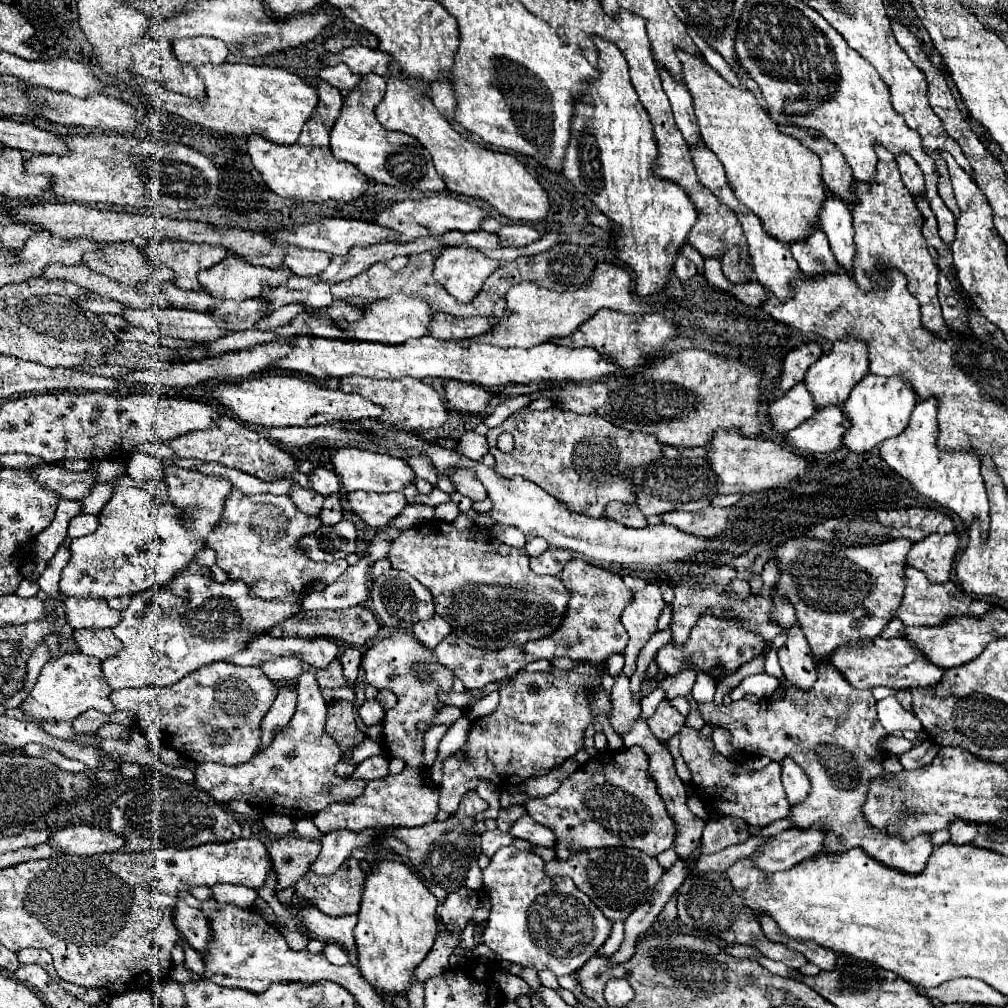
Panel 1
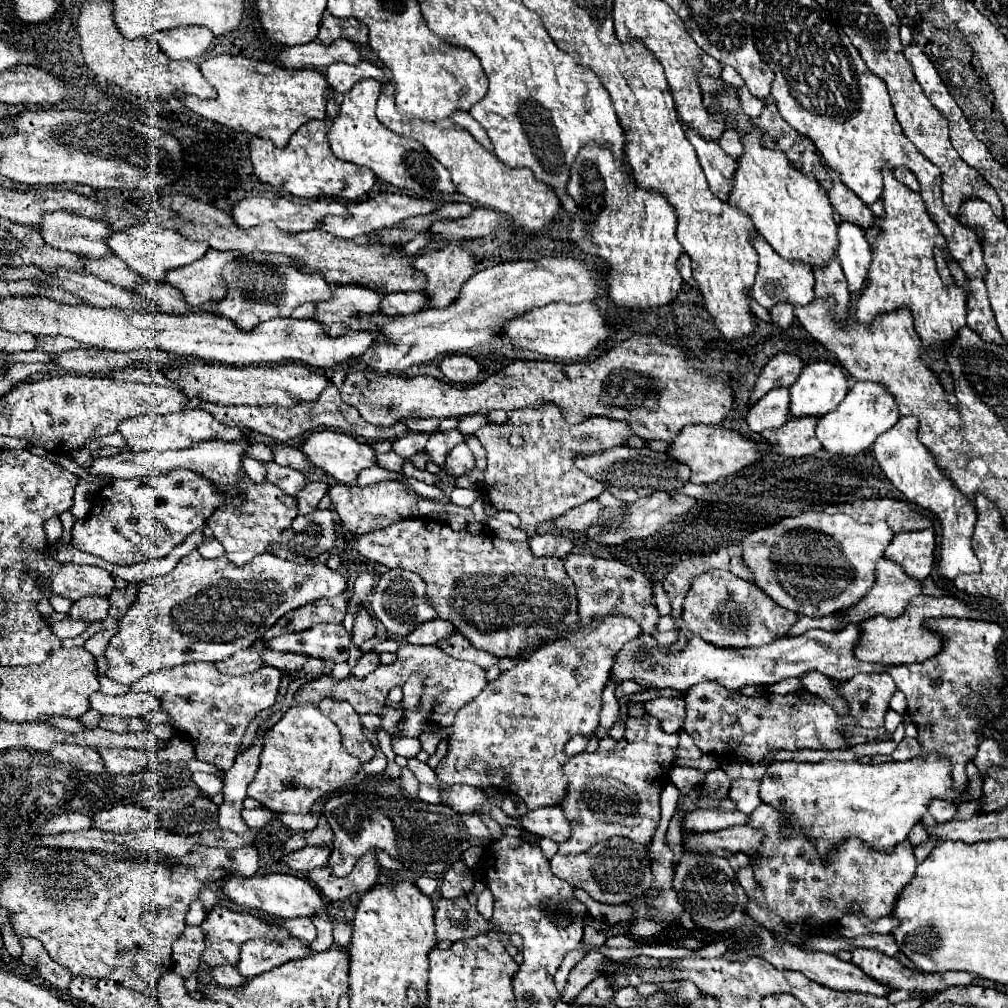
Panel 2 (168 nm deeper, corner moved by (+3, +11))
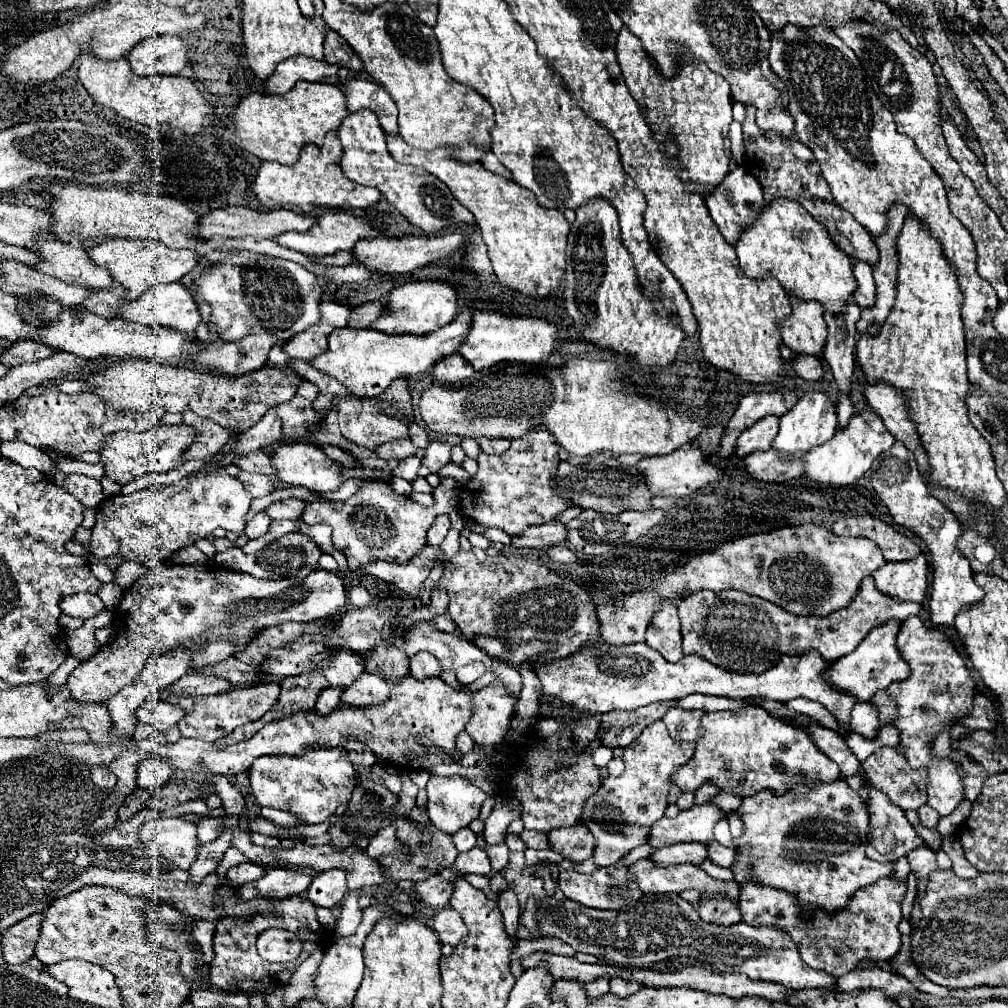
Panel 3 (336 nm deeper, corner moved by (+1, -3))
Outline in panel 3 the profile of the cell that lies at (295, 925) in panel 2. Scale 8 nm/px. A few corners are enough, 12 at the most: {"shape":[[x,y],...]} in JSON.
{"shape":[[315,947],[299,965],[285,987],[285,1003],[291,1007],[301,997],[315,993],[313,975],[323,949]]}

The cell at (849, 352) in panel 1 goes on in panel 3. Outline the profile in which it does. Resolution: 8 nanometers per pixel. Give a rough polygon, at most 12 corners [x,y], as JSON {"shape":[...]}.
{"shape":[[805,393],[781,417],[773,449],[803,457],[837,431],[835,403]]}

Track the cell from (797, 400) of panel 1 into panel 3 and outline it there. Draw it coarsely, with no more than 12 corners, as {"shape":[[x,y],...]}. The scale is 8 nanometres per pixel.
{"shape":[[767,415],[745,429],[737,455],[767,451],[779,431],[779,417]]}

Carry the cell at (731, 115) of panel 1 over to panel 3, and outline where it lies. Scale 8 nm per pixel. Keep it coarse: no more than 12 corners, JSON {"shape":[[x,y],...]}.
{"shape":[[797,201],[747,225],[737,257],[805,301],[843,313],[851,259]]}

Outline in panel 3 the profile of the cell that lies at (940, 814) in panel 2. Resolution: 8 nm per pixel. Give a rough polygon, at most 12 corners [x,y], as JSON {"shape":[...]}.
{"shape":[[929,805],[919,807],[923,827],[937,827],[939,813]]}

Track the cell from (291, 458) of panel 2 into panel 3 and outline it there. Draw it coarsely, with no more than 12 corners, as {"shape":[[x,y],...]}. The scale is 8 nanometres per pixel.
{"shape":[[253,451],[235,465],[249,473],[277,477],[271,455]]}

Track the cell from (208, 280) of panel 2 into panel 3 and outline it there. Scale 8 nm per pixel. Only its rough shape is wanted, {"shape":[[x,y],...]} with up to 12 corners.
{"shape":[[183,281],[155,285],[121,319],[195,331],[195,297]]}

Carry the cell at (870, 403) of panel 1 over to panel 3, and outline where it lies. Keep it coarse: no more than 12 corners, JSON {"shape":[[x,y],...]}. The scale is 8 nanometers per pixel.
{"shape":[[863,409],[807,451],[805,477],[853,485],[895,437]]}

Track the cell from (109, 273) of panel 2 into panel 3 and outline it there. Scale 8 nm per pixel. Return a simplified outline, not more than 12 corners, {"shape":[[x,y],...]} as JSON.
{"shape":[[39,239],[35,269],[65,283],[115,283],[83,247]]}

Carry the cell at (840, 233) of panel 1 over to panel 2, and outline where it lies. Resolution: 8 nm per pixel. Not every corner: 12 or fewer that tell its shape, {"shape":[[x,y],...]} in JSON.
{"shape":[[839,223],[837,257],[859,293],[871,261],[865,231],[853,223]]}

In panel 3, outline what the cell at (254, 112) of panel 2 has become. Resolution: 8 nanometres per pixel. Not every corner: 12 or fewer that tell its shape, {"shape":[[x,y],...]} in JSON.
{"shape":[[329,83],[249,93],[223,137],[263,161],[293,165],[347,113]]}

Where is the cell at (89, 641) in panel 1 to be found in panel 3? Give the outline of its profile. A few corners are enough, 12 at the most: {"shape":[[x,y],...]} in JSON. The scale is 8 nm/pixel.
{"shape":[[69,595],[59,607],[71,617],[91,619],[105,609],[97,595]]}

